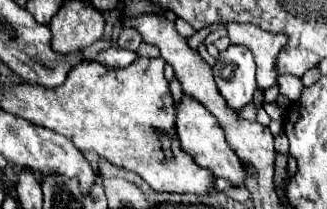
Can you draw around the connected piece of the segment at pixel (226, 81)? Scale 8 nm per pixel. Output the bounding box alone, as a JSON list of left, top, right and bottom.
[213,45,257,113]

